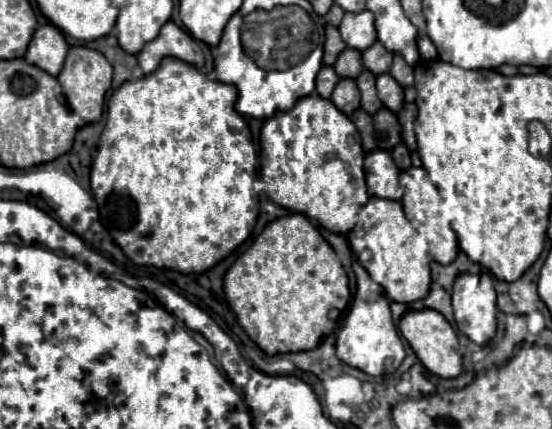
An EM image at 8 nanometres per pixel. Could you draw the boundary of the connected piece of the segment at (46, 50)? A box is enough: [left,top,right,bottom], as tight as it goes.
[25,25,69,77]

